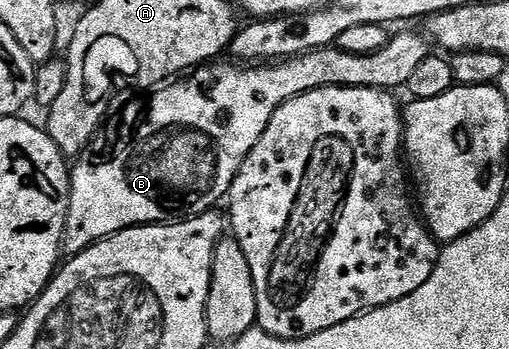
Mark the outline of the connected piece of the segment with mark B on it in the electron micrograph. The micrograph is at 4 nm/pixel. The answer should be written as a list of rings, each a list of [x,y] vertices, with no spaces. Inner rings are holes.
[[[393,33],[385,46],[369,54],[325,48],[271,64],[205,64],[187,76],[177,77],[153,89],[147,96],[113,97],[100,129],[88,141],[88,147],[75,159],[76,166],[74,162],[70,170],[72,191],[68,197],[63,253],[68,256],[81,254],[95,242],[135,226],[183,222],[186,218],[209,213],[227,199],[234,176],[238,176],[238,168],[242,168],[246,156],[254,144],[258,144],[262,132],[266,132],[274,112],[286,104],[286,100],[323,86],[399,91],[399,86],[400,89],[407,87],[418,64],[422,64],[430,53],[429,39],[420,34]]]

